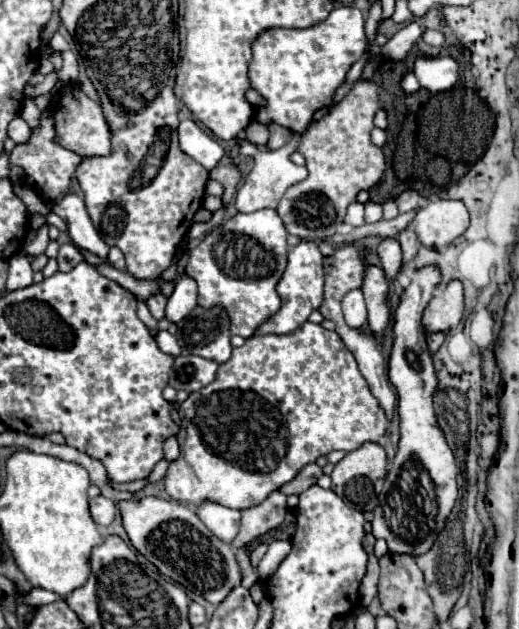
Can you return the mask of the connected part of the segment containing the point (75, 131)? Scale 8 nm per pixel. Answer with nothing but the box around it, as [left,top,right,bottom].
[49,86,111,158]

